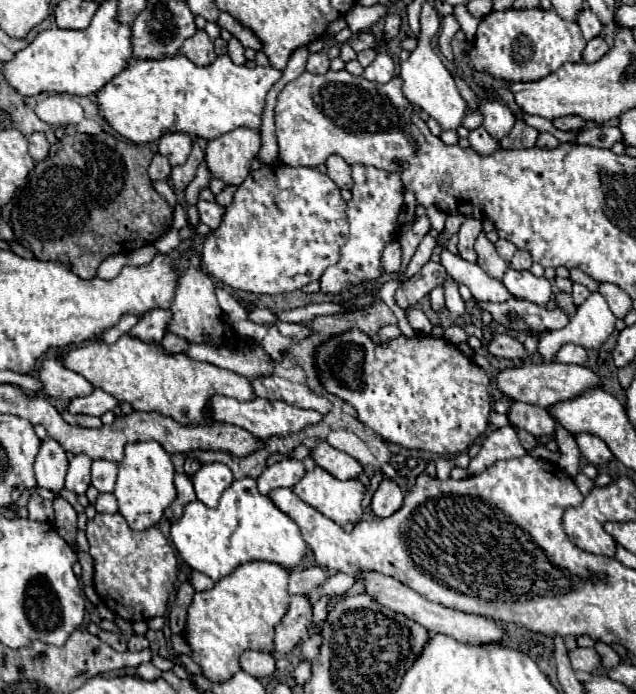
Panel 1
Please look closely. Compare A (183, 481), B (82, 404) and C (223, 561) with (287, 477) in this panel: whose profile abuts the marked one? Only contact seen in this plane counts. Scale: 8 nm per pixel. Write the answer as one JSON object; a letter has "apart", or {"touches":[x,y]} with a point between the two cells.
{"A":"apart","B":"apart","C":{"touches":[259,490]}}

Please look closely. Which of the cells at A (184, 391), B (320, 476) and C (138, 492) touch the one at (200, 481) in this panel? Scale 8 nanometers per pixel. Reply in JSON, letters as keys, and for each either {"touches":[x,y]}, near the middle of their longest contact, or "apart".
{"A":"apart","B":"apart","C":"apart"}

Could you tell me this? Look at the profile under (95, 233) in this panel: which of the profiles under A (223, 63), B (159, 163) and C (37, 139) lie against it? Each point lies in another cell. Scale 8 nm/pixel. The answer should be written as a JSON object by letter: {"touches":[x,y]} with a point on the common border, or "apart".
{"A":{"touches":[134,142]},"B":{"touches":[148,167]},"C":{"touches":[46,156]}}

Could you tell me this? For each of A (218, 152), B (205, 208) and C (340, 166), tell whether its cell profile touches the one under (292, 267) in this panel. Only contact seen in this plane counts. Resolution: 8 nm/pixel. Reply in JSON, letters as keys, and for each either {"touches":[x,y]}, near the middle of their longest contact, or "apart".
{"A":{"touches":[245,179]},"B":{"touches":[221,220]},"C":{"touches":[331,180]}}

